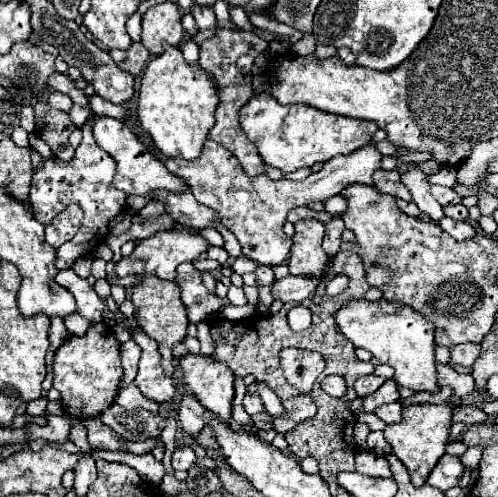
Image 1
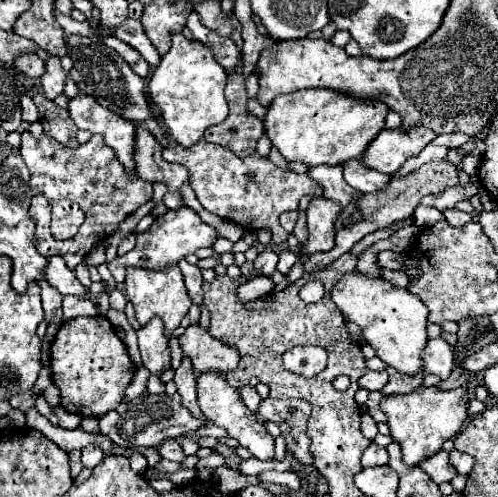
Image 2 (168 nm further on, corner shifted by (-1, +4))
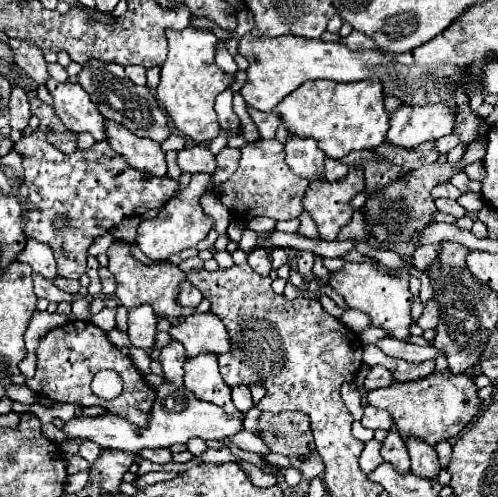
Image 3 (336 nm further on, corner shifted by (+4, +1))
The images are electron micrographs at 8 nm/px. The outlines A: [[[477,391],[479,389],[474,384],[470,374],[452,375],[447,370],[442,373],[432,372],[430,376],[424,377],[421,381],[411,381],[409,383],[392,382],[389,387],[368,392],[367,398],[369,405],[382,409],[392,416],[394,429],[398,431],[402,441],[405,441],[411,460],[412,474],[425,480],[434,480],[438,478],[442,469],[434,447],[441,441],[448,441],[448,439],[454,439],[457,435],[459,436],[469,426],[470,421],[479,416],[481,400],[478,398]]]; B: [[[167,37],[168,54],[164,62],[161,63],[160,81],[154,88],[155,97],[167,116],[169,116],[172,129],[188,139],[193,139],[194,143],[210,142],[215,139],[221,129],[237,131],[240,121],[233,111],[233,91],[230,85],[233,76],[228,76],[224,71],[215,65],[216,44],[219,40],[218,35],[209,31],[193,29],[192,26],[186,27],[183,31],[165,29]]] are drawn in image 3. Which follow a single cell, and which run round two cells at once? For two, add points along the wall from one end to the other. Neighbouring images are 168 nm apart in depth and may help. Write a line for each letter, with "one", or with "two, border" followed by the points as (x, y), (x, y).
A: two, border (405, 442), (409, 438), (417, 438), (433, 447)
B: two, border (228, 86), (214, 99), (214, 109), (221, 128)

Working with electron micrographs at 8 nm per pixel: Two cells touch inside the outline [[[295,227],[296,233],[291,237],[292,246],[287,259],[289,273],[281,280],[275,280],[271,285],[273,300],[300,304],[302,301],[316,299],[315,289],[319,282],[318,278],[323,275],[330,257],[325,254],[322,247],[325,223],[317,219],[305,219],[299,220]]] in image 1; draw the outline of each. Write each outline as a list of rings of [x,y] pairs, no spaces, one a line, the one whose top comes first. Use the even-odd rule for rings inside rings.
[[[317,219],[299,220],[287,259],[289,273],[298,277],[317,279],[323,275],[330,257],[322,247],[325,223]]]
[[[288,273],[271,284],[273,300],[300,304],[302,301],[316,299],[315,289],[318,282],[318,278],[298,277]]]

